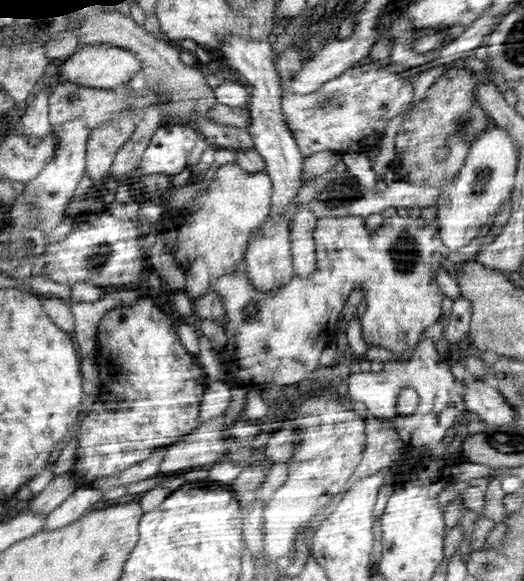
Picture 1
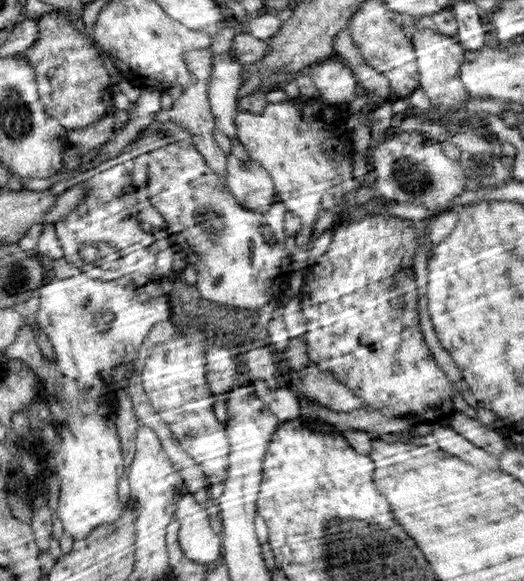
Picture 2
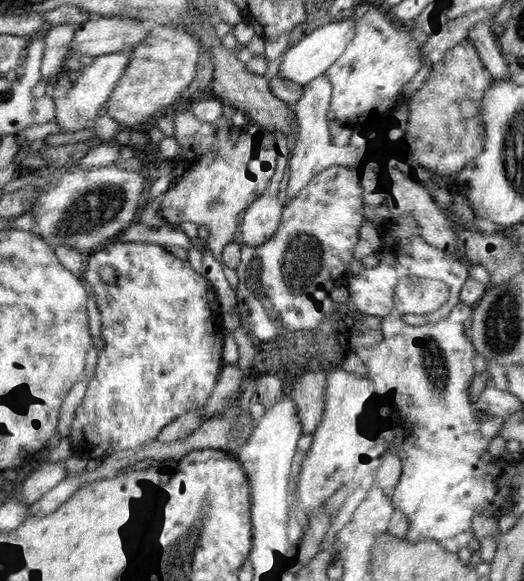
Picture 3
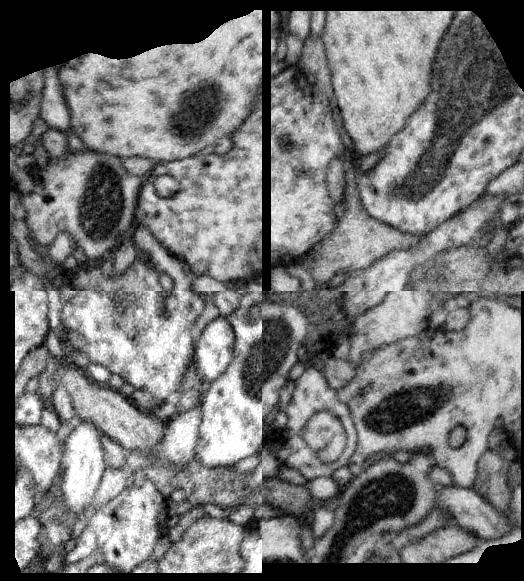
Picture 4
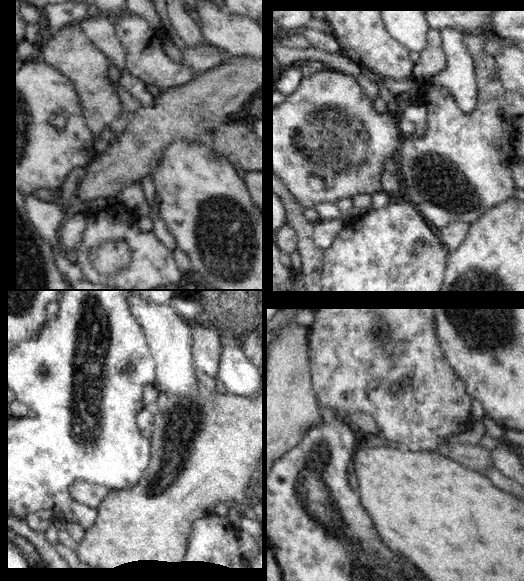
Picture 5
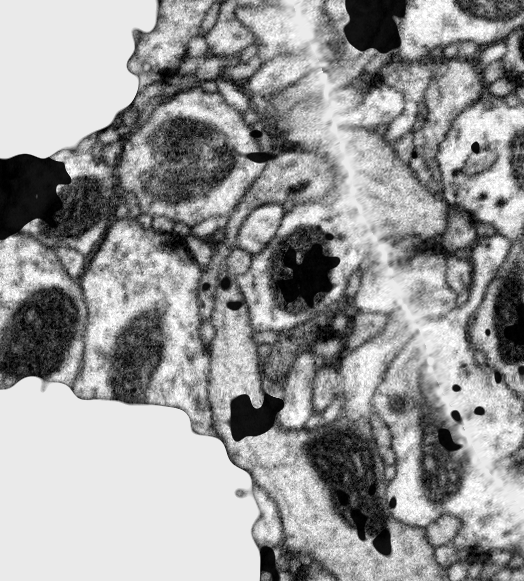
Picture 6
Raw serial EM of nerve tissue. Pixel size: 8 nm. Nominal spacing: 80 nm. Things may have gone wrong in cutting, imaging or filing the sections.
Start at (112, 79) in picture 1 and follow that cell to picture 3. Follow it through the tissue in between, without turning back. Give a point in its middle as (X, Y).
(100, 35)

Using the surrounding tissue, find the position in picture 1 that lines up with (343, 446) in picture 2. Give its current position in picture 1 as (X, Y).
(170, 505)

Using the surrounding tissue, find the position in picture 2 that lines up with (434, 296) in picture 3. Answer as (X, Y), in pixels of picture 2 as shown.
(83, 254)

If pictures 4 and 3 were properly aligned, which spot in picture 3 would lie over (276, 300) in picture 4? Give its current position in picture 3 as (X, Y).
(275, 311)

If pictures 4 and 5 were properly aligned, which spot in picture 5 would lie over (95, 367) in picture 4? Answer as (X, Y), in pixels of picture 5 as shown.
(298, 85)

